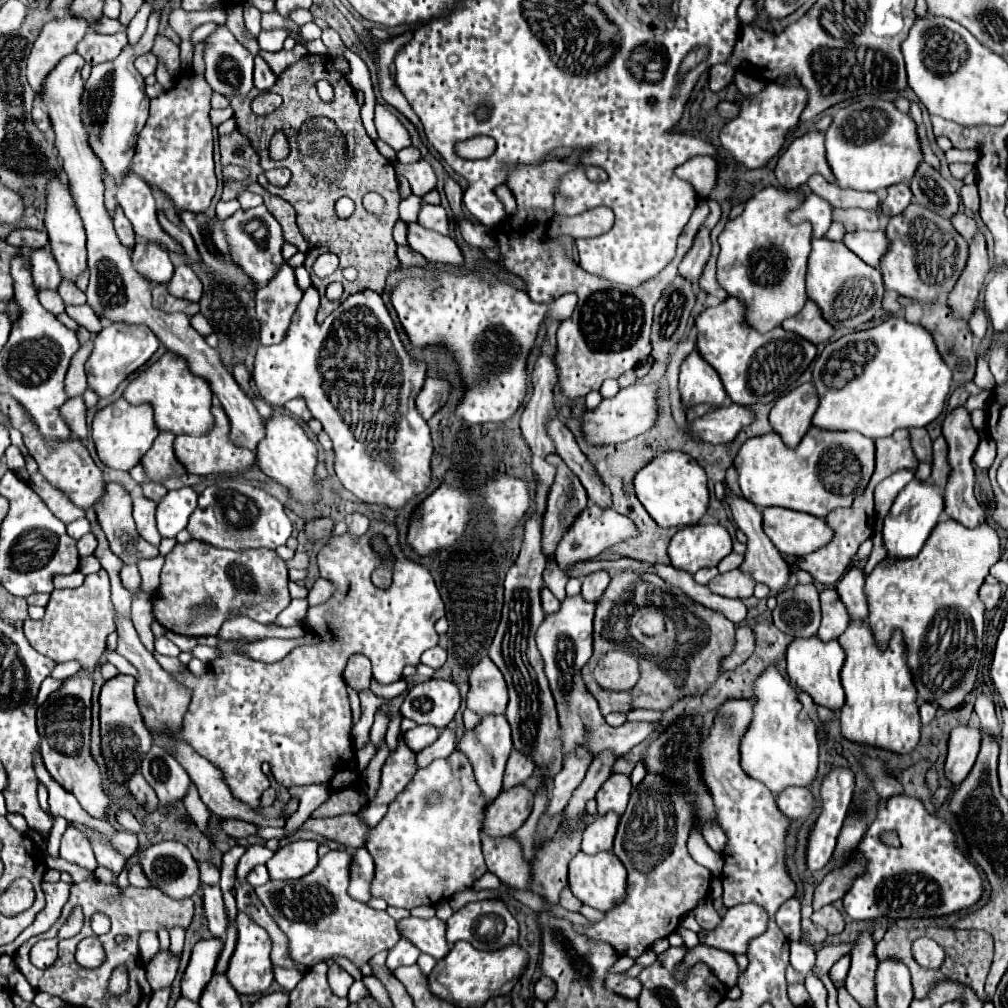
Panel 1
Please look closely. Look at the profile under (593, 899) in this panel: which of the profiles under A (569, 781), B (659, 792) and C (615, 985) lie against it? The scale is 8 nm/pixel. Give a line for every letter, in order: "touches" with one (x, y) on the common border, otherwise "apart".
A: apart
B: touches (626, 878)
C: apart

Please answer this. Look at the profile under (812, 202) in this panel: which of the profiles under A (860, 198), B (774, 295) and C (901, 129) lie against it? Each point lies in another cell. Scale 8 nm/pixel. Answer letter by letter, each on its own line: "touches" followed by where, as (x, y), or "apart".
A: touches (823, 198)
B: touches (803, 220)
C: apart

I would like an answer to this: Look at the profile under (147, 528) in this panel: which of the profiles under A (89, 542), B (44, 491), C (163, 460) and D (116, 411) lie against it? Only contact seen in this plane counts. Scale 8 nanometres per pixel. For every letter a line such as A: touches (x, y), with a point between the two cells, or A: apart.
A: apart
B: apart
C: apart
D: apart

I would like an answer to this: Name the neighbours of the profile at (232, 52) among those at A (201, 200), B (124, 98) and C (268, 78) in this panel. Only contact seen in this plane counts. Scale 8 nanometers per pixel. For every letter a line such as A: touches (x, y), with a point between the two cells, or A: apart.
A: touches (208, 83)
B: apart
C: touches (253, 70)

